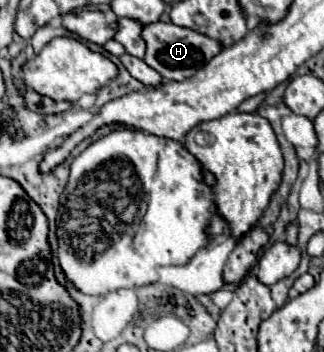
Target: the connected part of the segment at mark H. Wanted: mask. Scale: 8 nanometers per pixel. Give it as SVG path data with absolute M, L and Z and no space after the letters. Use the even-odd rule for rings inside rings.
M161 20L145 26L143 32L141 32L141 38L147 44L145 58L143 58L145 64L149 64L153 70L157 70L167 80L185 80L185 78L193 76L215 54L221 52L219 42L215 42L215 40L211 40L211 38L195 32L195 30L181 28L181 26L175 26L171 22L161 22Z

